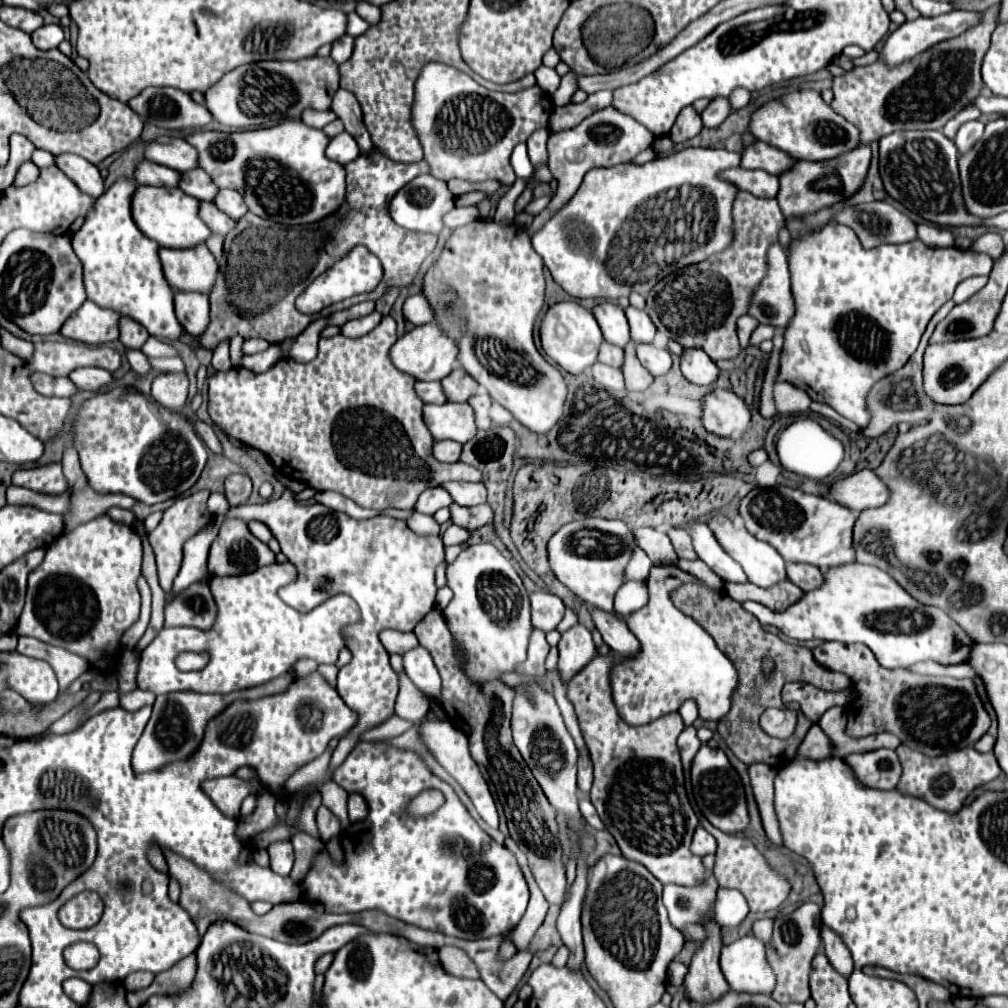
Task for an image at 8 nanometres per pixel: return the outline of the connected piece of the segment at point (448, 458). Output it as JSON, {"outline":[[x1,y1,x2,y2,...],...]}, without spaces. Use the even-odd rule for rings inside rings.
{"outline":[[437,441,433,445,433,457,443,463,455,463,461,455,461,443,457,441]]}

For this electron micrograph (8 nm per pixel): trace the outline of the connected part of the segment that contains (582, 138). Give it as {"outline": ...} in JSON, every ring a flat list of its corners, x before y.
{"outline":[[605,107,601,111,595,111,593,115,585,117,573,129,567,129,561,133,551,133,549,141,547,141,547,151,549,151,549,163,547,165,549,165,553,177,559,181,559,189,553,195,549,207,533,219,527,233,533,235,533,231,541,229,541,225,549,219,551,211,557,211,565,201,569,201,575,195,577,187,583,181,583,175,589,169,629,163,635,155,639,155,643,149,647,149,653,143,653,139,655,137,653,137,653,133,647,131,647,127,643,127,641,123,637,123,635,119,631,119,629,115,625,115,613,107]]}

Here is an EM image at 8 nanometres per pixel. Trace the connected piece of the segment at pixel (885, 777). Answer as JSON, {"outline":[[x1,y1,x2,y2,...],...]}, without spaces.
{"outline":[[891,749,853,753,845,757,845,763,853,769,855,777,865,787,871,789,881,789,881,791,895,789,901,777,901,765,897,753]]}

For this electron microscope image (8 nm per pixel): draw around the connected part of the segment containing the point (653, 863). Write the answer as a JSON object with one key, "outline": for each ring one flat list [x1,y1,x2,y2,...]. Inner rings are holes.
{"outline":[[597,655,567,685,567,697,573,701,595,767,591,803,627,859,645,865,663,885,697,885,705,879,705,867,701,857,689,851,697,815,685,795,677,749,677,737,685,729,683,719,679,713,669,713,649,723,649,729,629,727,617,715,611,697,609,669,613,663,611,655]]}

